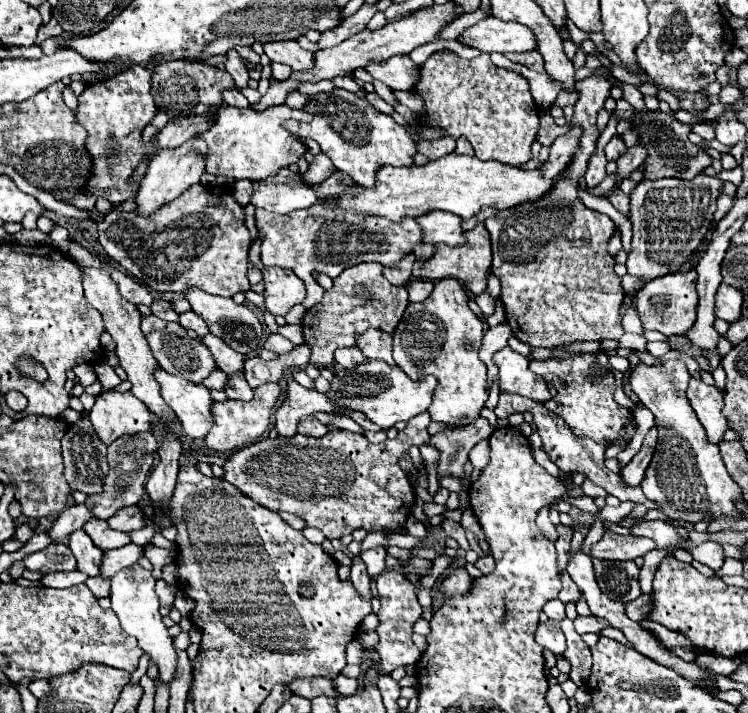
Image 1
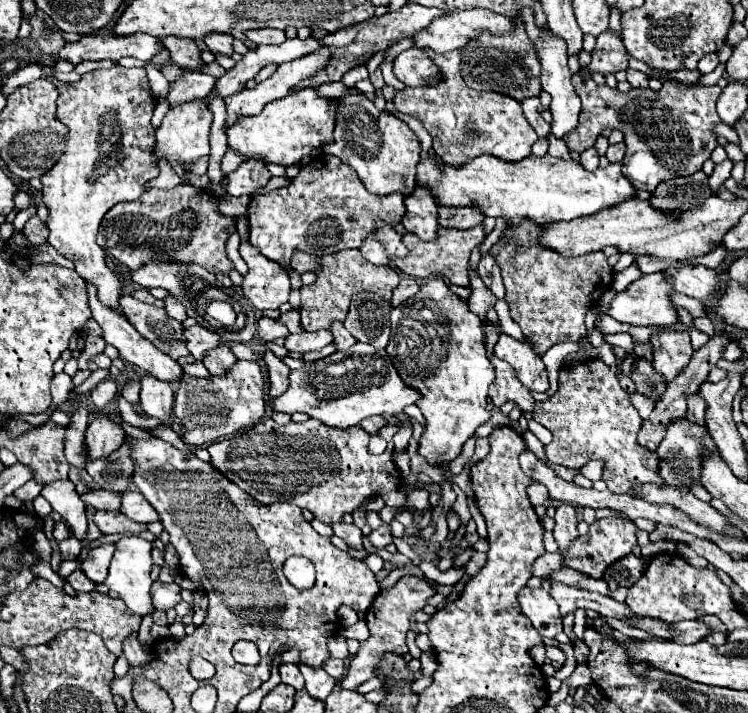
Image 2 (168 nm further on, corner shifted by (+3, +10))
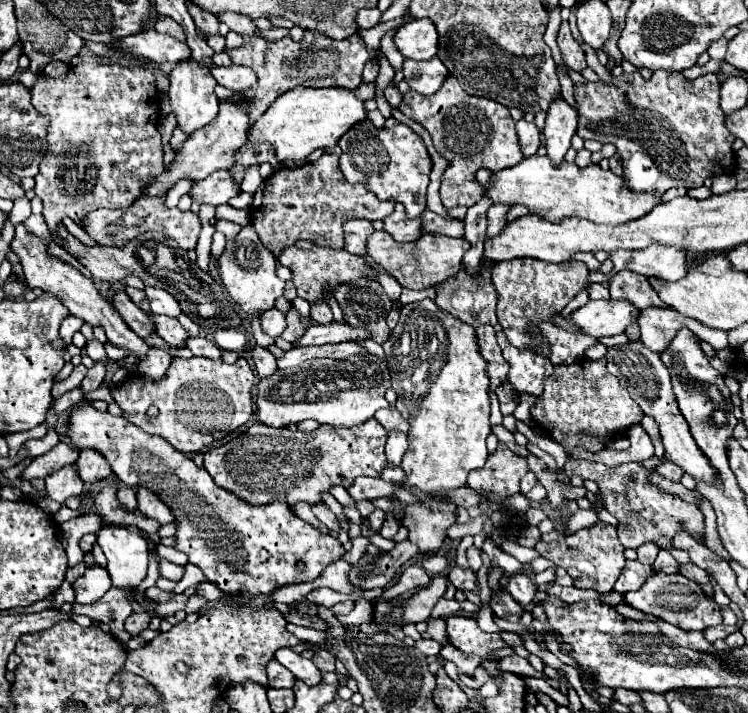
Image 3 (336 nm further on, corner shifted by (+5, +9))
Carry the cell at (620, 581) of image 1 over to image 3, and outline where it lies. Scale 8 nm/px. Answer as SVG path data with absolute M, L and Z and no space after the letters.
M627 561L617 583L615 583L615 591L625 595L627 591L635 591L639 589L651 575L653 575L653 567L651 565L643 565L639 561Z

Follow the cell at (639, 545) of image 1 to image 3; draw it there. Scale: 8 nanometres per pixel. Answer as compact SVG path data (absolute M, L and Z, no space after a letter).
M597 521L593 527L581 529L563 541L553 541L553 543L539 541L535 545L535 549L539 551L539 555L549 559L557 567L563 567L571 575L573 587L593 589L599 593L613 591L613 585L621 573L621 567L625 565L625 557L623 557L625 549L621 547L621 543L617 539L617 529L603 521Z

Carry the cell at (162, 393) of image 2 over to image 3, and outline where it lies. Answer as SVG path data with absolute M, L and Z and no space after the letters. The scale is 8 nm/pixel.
M153 347L153 351L149 351L149 355L145 355L145 359L139 361L137 369L141 375L145 375L149 379L161 379L165 375L165 371L169 369L171 359L173 359L173 355L169 351Z

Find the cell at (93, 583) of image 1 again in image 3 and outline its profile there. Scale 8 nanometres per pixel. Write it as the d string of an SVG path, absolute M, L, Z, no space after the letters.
M65 581L65 583L55 591L51 609L59 609L63 603L73 603L73 601L75 601L75 591L73 591L71 583L69 583L69 581Z

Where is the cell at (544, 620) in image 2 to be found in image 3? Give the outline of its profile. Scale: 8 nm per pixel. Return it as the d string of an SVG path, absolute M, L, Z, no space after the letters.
M521 571L521 573L511 575L511 579L509 579L509 583L507 583L505 589L507 589L507 591L513 595L513 599L519 601L523 607L529 605L529 603L533 601L535 593L537 593L537 587L535 587L529 571Z

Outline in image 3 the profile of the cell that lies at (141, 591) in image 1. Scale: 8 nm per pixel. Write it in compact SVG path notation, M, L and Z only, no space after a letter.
M103 525L97 531L97 543L107 557L107 571L117 587L137 587L147 575L147 543L139 533L127 527Z

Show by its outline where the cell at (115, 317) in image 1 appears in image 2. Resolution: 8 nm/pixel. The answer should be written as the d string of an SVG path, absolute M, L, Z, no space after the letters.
M113 66L109 70L93 70L81 76L79 82L73 82L69 88L61 90L61 96L57 100L57 118L69 128L69 134L65 138L65 152L55 164L53 170L41 176L43 182L43 202L49 208L49 244L67 260L75 264L77 274L91 282L91 286L97 288L99 300L109 306L111 310L123 314L119 310L119 298L121 298L121 284L117 276L107 266L107 254L105 250L95 242L97 228L109 208L113 208L119 202L137 200L145 188L143 184L159 174L159 168L153 164L153 144L155 144L155 128L151 126L151 116L155 110L157 98L151 94L149 80L145 74L145 68L123 68Z

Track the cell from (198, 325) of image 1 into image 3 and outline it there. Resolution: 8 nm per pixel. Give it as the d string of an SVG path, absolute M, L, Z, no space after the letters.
M145 287L145 295L147 295L147 301L149 301L149 305L151 305L151 313L169 315L169 317L179 317L179 315L181 315L179 303L177 303L175 297L169 295L165 289Z

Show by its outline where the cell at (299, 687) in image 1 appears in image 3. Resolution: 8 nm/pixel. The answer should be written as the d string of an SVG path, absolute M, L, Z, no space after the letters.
M275 659L269 661L267 679L269 679L269 687L275 687L275 689L291 689L295 683L293 673L289 669L281 667L281 663L277 663Z

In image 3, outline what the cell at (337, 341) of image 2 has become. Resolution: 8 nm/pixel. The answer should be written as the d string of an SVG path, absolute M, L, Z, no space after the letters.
M313 303L311 305L311 317L317 323L331 323L333 321L333 313L331 313L327 303Z

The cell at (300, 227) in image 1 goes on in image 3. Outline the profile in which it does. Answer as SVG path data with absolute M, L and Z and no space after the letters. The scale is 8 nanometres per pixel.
M323 153L319 159L309 161L303 167L283 167L279 171L275 171L273 175L269 175L257 189L255 197L253 197L253 205L249 209L249 217L251 223L255 227L255 231L259 233L261 241L265 243L265 247L277 255L283 247L289 247L291 243L305 239L311 241L315 245L323 245L323 247L331 247L331 249L343 249L343 221L357 217L357 219L369 219L369 221L377 221L377 219L385 219L387 215L393 213L395 203L393 201L379 201L369 189L365 189L363 185L351 185L339 169L339 155L335 153Z

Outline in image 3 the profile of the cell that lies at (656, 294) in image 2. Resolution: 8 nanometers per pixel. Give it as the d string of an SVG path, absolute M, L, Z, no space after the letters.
M589 301L575 313L571 313L571 321L585 335L595 339L599 337L615 337L623 333L623 329L639 317L639 311L629 301Z

